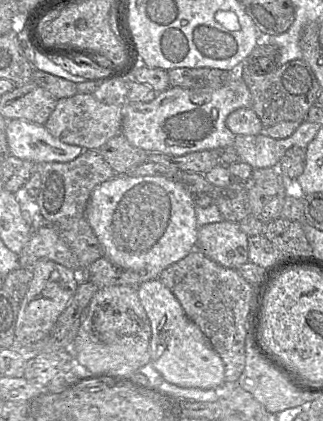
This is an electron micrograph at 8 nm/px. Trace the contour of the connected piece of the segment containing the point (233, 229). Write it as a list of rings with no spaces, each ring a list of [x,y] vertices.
[[[222,220],[198,228],[196,249],[223,267],[238,269],[249,262],[248,238],[239,223]]]

